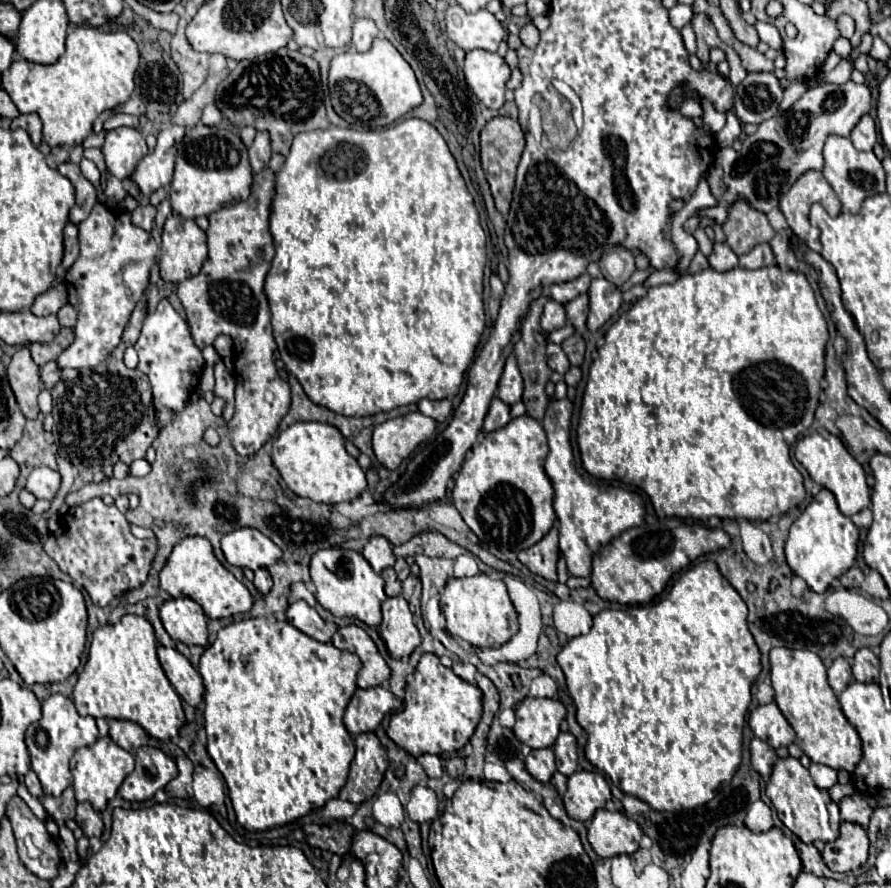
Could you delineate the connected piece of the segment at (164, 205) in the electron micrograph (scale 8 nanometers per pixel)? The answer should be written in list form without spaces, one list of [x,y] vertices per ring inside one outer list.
[[[167,197],[162,203],[160,203],[159,206],[157,206],[157,210],[158,211],[155,217],[156,229],[162,232],[166,218],[168,214],[172,212],[169,197]]]

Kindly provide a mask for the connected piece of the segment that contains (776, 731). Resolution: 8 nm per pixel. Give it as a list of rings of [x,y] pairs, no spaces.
[[[775,702],[757,706],[749,714],[749,726],[757,738],[769,742],[773,748],[795,742],[795,732]]]

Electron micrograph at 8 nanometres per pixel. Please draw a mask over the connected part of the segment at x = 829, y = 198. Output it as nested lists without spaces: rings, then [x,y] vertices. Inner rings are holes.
[[[809,170],[789,188],[789,192],[781,198],[779,204],[793,234],[797,234],[805,242],[819,240],[819,230],[811,226],[807,218],[813,202],[821,202],[829,216],[837,216],[841,212],[841,202],[825,176],[821,172]]]

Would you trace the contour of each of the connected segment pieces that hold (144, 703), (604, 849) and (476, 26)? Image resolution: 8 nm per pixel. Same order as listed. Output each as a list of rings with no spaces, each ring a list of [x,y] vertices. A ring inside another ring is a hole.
[[[127,614],[123,616],[117,624],[107,624],[101,626],[93,632],[91,648],[89,648],[89,660],[79,674],[79,680],[73,688],[73,702],[83,716],[93,716],[93,718],[115,718],[115,720],[131,720],[139,724],[147,736],[169,742],[179,736],[179,728],[185,724],[185,714],[183,714],[183,704],[171,682],[167,680],[159,658],[157,658],[157,640],[153,626],[141,618]]]
[[[597,810],[589,824],[589,844],[601,858],[633,854],[639,850],[641,828],[623,812]]]
[[[453,4],[445,12],[447,36],[461,46],[465,52],[481,48],[487,52],[497,52],[499,42],[505,38],[503,26],[487,10],[465,12],[461,6]]]

